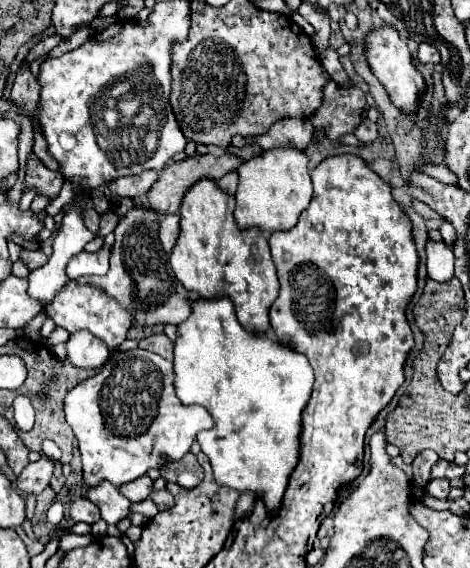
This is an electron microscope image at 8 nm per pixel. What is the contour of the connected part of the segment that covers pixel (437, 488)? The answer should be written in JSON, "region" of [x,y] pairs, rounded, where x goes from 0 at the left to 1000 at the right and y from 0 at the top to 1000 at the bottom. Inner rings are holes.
{"region":[[[921,843],[921,847],[909,850],[904,864],[909,864],[913,871],[930,875],[930,879],[951,879],[951,871],[955,871],[955,864],[960,864],[960,854],[955,854],[951,843]]]}

